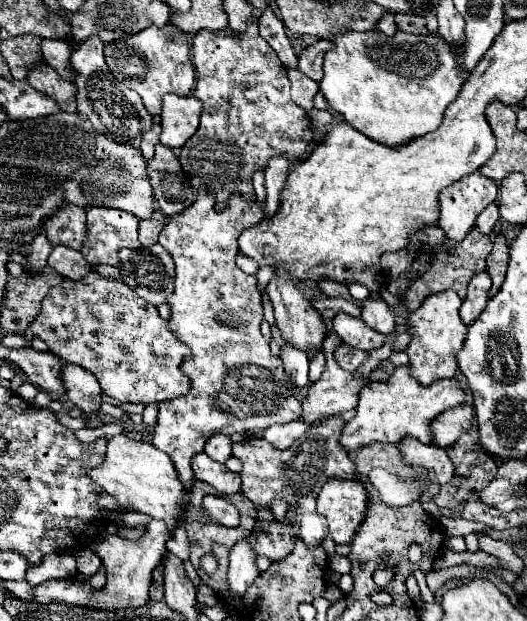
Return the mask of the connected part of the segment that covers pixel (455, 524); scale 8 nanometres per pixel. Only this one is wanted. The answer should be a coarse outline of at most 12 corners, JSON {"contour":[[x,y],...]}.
{"contour":[[440,518],[446,536],[482,532],[486,526],[464,518]]}

